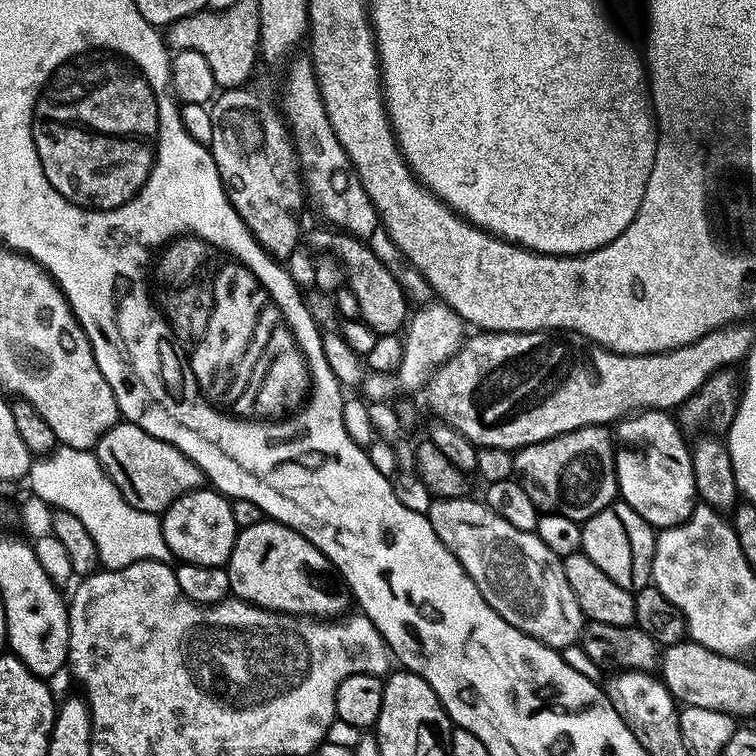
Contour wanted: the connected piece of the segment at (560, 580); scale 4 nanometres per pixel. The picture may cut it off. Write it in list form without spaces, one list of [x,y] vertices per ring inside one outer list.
[[[433,499],[431,501],[433,504],[426,508],[426,515],[430,526],[434,526],[434,534],[438,534],[438,538],[450,550],[450,554],[454,554],[454,558],[458,558],[458,562],[462,562],[466,574],[470,574],[470,578],[474,578],[474,586],[478,586],[482,598],[486,598],[486,602],[490,602],[490,606],[494,610],[498,610],[498,614],[502,614],[502,618],[506,618],[506,622],[510,622],[510,626],[518,626],[518,630],[522,630],[522,634],[530,634],[530,638],[534,638],[538,642],[542,642],[546,646],[557,650],[563,650],[577,643],[580,639],[580,631],[586,627],[586,618],[578,606],[578,598],[574,598],[574,590],[570,590],[570,582],[566,582],[566,570],[564,569],[563,559],[556,556],[554,550],[550,550],[550,546],[546,546],[546,542],[542,542],[542,538],[538,538],[535,532],[518,530],[518,526],[510,526],[510,522],[506,522],[506,518],[498,518],[498,514],[494,514],[494,510],[490,510],[487,504],[479,499],[476,499],[477,501],[472,499]]]

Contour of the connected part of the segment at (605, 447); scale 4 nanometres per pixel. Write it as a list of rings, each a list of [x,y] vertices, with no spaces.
[[[591,424],[537,444],[527,444],[514,455],[514,476],[541,513],[557,512],[583,522],[617,499],[613,437],[607,427]]]

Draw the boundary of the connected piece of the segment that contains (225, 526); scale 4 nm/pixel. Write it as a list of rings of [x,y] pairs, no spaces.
[[[201,486],[194,492],[179,496],[171,506],[164,509],[162,523],[165,542],[173,557],[177,561],[198,566],[227,565],[238,531],[231,506],[229,497],[220,495],[211,487]]]

